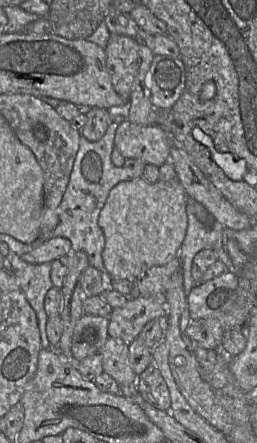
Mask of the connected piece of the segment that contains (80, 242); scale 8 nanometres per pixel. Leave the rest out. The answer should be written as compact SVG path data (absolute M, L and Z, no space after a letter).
M113 118L104 136L95 142L80 135L79 148L73 163L69 182L57 208L59 223L51 232L52 237L63 237L70 241L73 251L84 251L88 256L89 266L93 266L101 273L105 273L102 253L105 238L98 225L102 208L108 198L110 190L119 182L130 180L125 167L116 167L111 160L115 147L114 137L119 123L124 119Z

